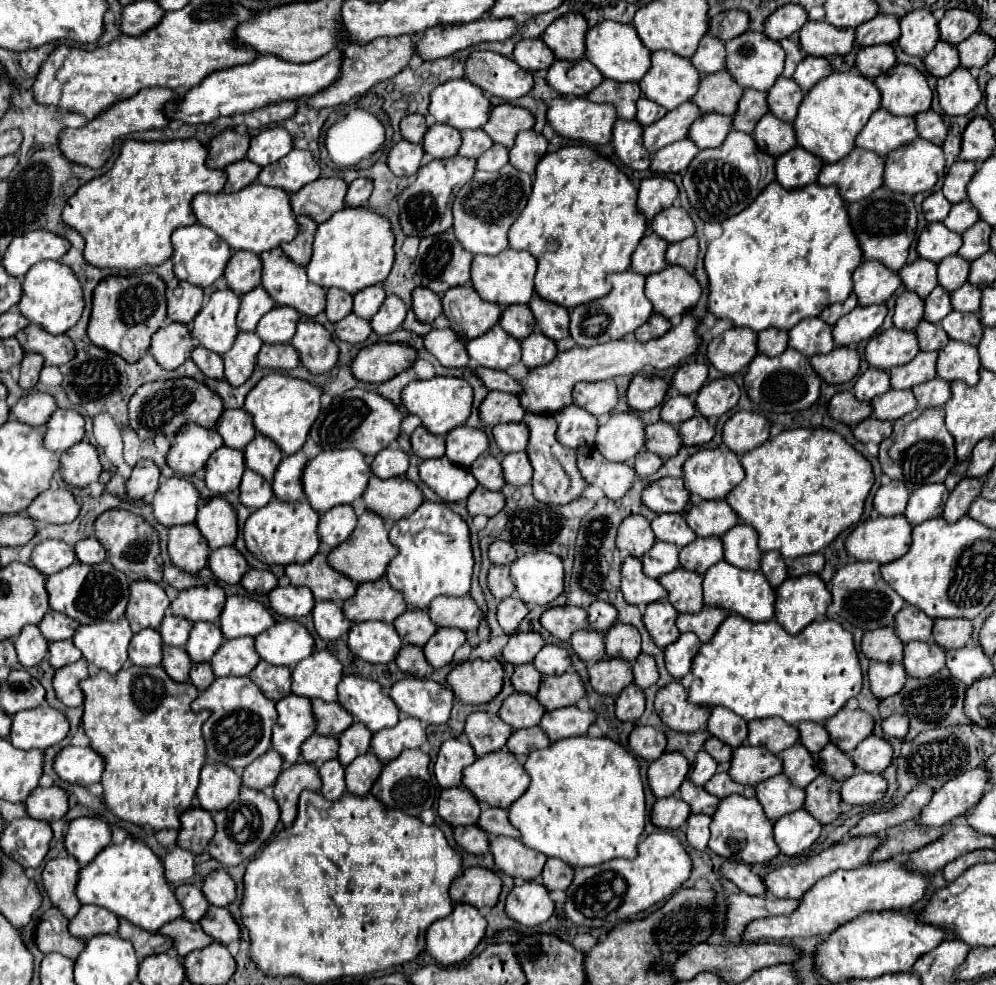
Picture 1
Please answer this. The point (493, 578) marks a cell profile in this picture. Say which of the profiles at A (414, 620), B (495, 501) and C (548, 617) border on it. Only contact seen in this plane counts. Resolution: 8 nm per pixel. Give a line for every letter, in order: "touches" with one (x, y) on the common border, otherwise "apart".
A: apart
B: apart
C: apart

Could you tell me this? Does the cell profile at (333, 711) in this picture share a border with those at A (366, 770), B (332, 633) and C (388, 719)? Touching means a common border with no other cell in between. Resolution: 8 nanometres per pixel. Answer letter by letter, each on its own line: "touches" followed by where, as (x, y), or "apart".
A: apart
B: apart
C: touches (345, 710)

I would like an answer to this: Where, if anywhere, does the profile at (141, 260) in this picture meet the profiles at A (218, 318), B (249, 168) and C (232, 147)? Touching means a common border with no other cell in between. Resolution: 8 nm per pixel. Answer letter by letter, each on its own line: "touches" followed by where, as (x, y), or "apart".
A: apart
B: touches (225, 180)
C: touches (205, 162)

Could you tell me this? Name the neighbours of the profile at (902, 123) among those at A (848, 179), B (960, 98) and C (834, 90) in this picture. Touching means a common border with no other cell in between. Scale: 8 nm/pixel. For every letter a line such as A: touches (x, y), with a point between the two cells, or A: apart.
A: touches (869, 150)
B: apart
C: touches (863, 126)

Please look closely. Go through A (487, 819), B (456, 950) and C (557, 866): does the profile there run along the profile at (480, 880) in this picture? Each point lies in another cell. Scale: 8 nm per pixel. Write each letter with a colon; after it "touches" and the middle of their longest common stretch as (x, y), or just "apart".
A: apart
B: touches (471, 905)
C: apart

